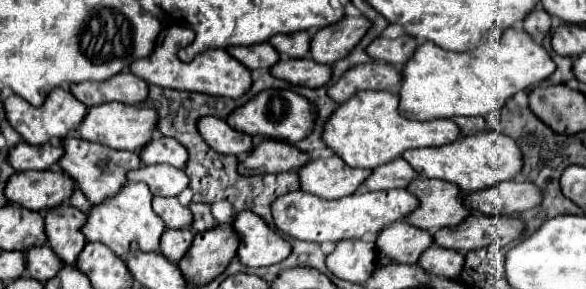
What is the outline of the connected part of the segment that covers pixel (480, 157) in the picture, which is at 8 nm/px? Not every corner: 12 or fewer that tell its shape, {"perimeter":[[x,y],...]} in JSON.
{"perimeter":[[496,131],[408,149],[420,177],[478,191],[520,171],[518,145]]}

